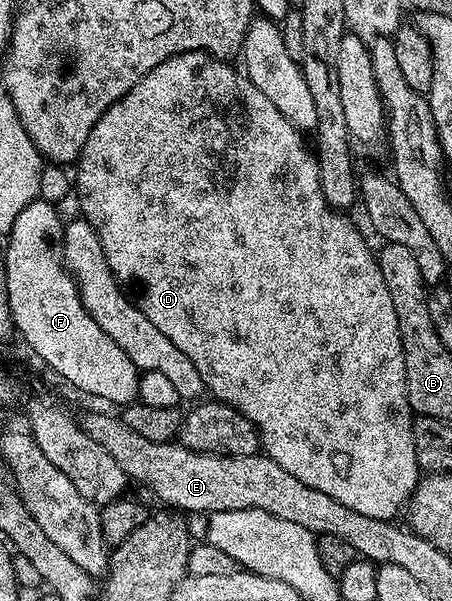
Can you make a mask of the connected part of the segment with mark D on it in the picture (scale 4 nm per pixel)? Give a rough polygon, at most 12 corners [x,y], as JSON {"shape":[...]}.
{"shape":[[202,50],[73,188],[135,306],[305,486],[415,493],[376,253]]}

